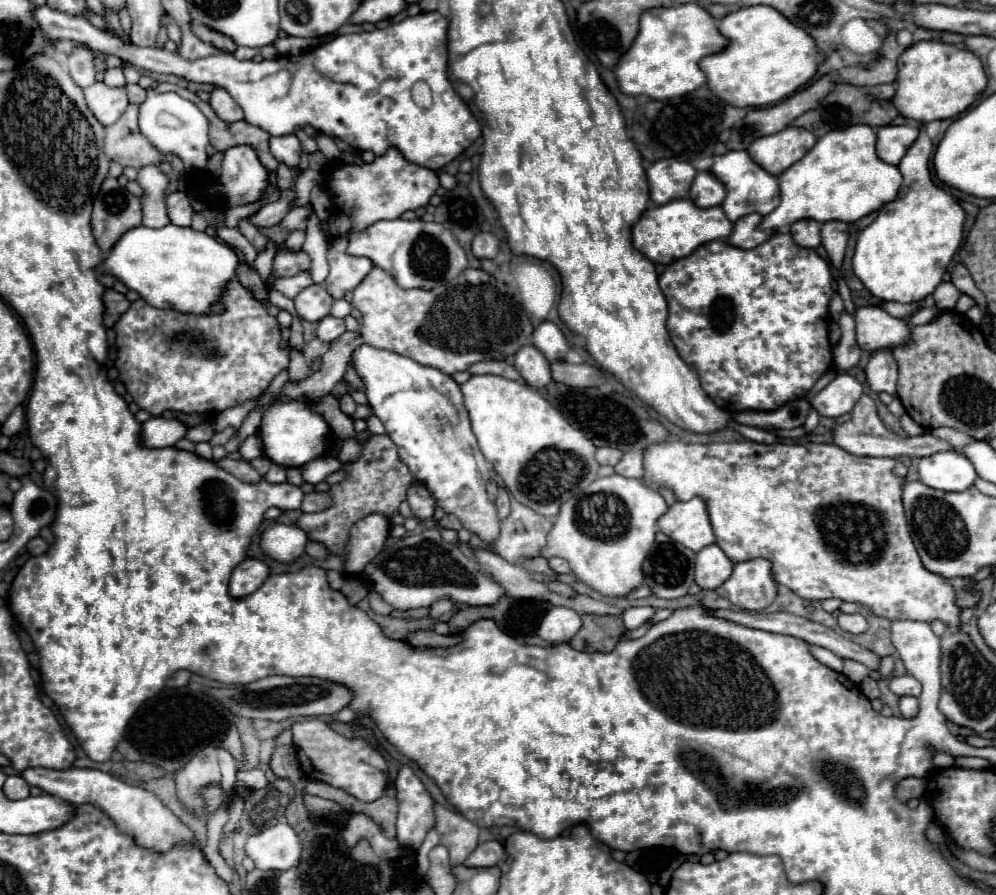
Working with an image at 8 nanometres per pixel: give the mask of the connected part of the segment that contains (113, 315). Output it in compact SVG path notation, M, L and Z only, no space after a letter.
M107 289L103 293L103 303L105 303L105 327L111 327L115 323L115 319L129 309L129 301L125 299L125 295L113 291L113 289Z

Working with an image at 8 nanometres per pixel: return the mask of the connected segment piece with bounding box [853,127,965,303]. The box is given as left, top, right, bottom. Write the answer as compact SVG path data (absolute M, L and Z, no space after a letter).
M921 127L919 137L899 163L903 175L899 191L903 193L885 203L877 219L865 227L857 239L853 271L877 299L897 303L923 301L941 283L949 261L961 245L965 213L943 187L933 183L929 164L931 153L933 143Z

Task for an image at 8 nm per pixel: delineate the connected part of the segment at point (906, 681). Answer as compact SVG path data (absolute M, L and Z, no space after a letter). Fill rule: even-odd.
M911 675L891 677L887 683L889 683L889 689L891 689L895 695L899 695L899 697L903 697L903 695L919 697L919 695L921 695L921 683L919 683L915 677L911 677Z

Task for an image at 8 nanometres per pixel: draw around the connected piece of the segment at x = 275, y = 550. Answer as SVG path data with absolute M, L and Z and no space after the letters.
M277 521L261 533L263 553L279 563L293 563L295 559L299 559L305 551L307 541L309 539L303 529Z

